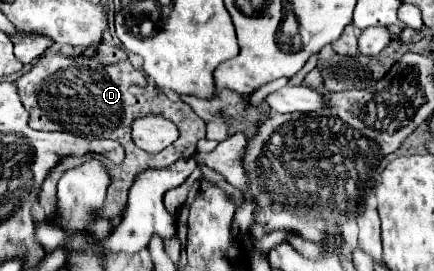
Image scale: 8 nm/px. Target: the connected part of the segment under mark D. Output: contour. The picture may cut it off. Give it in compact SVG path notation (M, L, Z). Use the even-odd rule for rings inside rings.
M100 43L92 57L64 55L60 51L50 49L42 57L38 57L34 67L26 75L16 79L16 85L22 95L22 103L30 113L32 129L96 135L104 139L114 139L124 147L126 159L120 164L114 164L102 156L97 157L112 175L112 185L108 189L108 197L100 213L104 219L112 219L120 215L136 175L140 175L146 169L166 169L178 159L194 157L196 143L200 141L200 137L206 135L206 123L198 115L194 115L190 105L150 85L146 77L132 67L126 51L118 47L110 47L106 43ZM66 69L70 69L70 75L56 75L56 73L64 73ZM138 115L162 115L164 119L174 121L180 131L180 137L158 155L150 155L138 149L130 135L130 127L134 119L138 119Z

